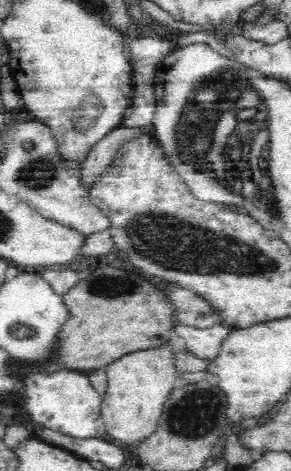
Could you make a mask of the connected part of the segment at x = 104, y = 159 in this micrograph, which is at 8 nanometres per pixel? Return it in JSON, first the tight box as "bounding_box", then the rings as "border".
{"bounding_box":[79,124,139,190],"border":[[[122,124],[114,128],[91,148],[89,157],[86,159],[86,162],[83,162],[79,170],[79,184],[84,190],[91,190],[91,186],[95,184],[95,181],[115,158],[117,150],[119,150],[118,146],[123,141],[139,135],[137,130],[139,128],[131,128]]]}

